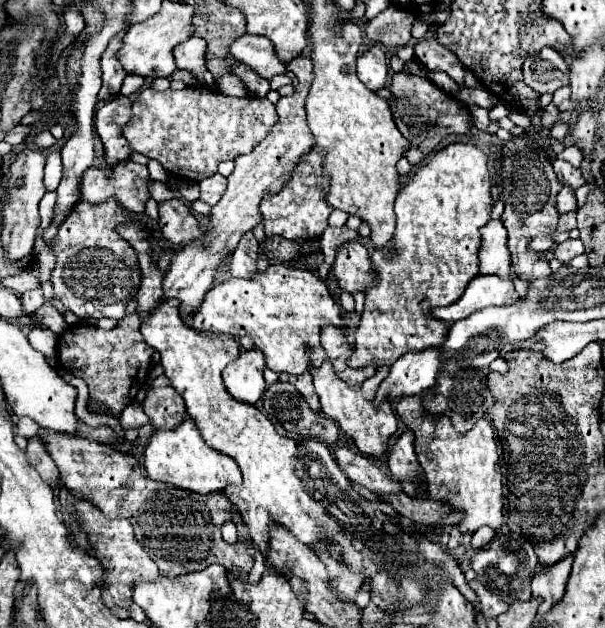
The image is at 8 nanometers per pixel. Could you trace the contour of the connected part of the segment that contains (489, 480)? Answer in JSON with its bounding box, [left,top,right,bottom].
[394,396,504,534]

